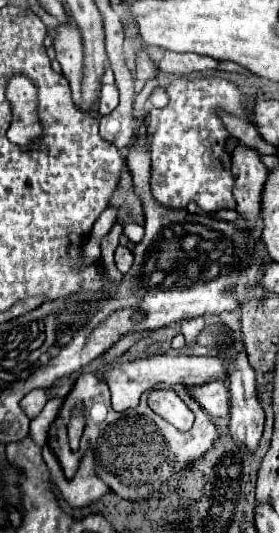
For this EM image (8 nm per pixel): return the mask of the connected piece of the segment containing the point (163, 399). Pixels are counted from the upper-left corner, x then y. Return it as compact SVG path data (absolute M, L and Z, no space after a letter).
M153 390L149 396L149 406L177 430L191 428L191 410L185 406L183 400L179 400L173 390Z

